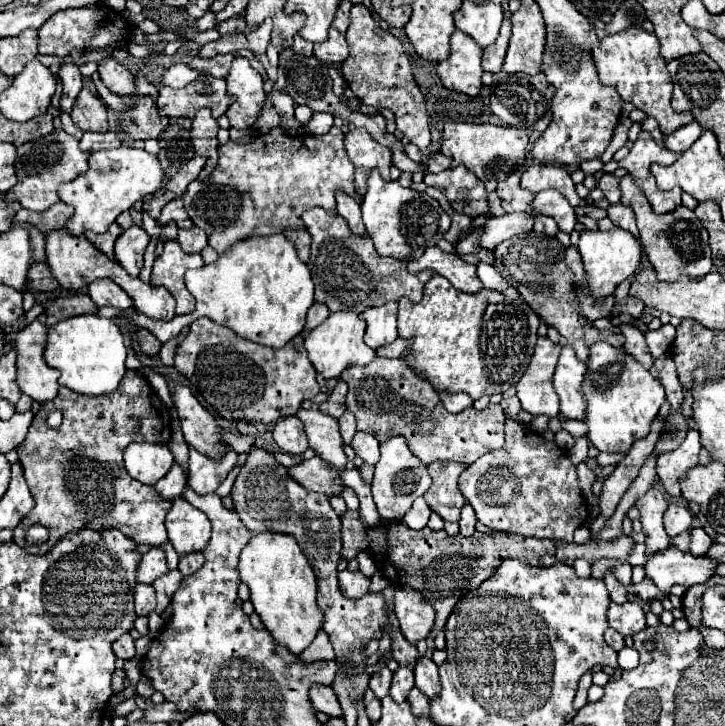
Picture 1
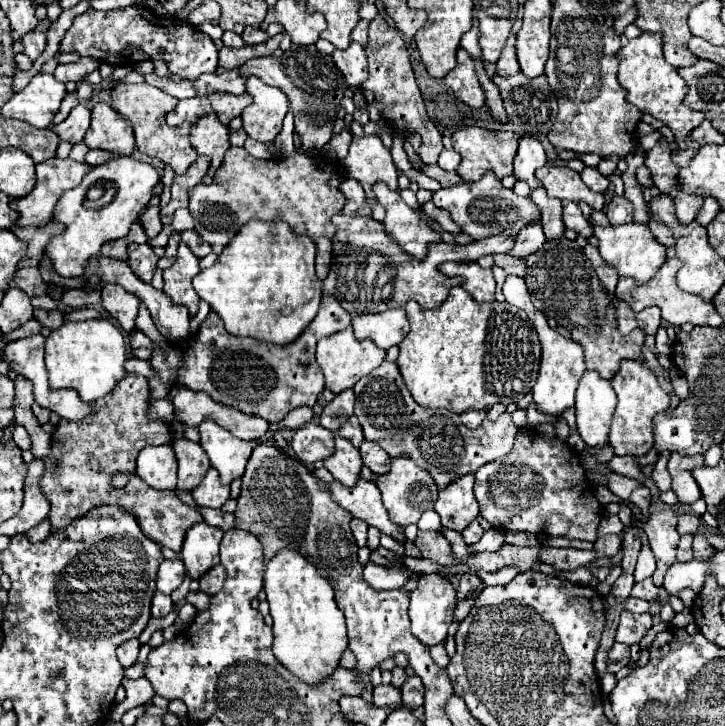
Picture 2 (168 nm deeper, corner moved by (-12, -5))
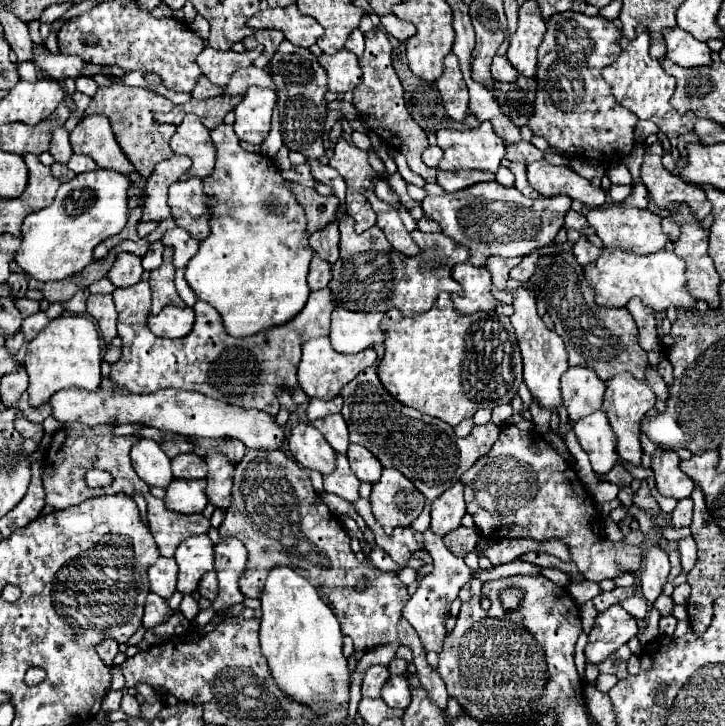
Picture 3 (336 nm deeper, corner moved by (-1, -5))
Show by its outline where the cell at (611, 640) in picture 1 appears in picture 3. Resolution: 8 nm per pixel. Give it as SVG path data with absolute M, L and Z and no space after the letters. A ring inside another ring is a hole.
M625 644L625 646L617 648L613 654L609 654L609 658L607 658L605 662L601 662L597 668L599 668L599 672L603 672L603 674L617 674L617 672L621 672L621 670L627 668L629 656L631 656L631 650L629 650L629 646Z

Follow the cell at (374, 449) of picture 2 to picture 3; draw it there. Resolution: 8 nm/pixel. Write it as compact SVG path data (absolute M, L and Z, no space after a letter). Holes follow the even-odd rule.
M351 444L349 446L349 452L347 452L347 458L351 462L351 470L355 472L355 476L361 480L361 482L369 482L369 484L375 484L379 478L381 478L381 462L365 448L365 446L359 446L359 444Z

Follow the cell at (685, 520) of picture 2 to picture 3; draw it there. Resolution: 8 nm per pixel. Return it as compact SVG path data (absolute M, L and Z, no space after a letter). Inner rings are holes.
M691 498L679 500L679 502L677 502L677 508L675 508L673 514L671 514L673 528L689 526L689 524L691 524L691 518L693 518L693 500L691 500Z

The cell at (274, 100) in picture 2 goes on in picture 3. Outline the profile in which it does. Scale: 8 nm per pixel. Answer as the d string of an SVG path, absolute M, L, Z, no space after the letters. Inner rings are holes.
M251 86L235 108L235 134L239 140L261 144L271 130L271 112L275 106L275 92Z

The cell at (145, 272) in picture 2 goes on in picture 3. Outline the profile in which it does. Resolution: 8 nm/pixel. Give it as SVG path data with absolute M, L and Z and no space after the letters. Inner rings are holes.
M119 254L107 278L115 288L125 288L137 284L141 280L141 274L143 274L141 258L137 258L135 254Z

